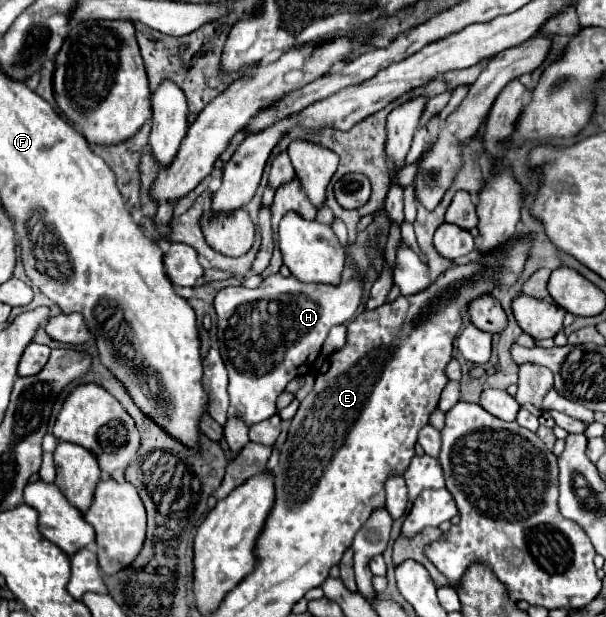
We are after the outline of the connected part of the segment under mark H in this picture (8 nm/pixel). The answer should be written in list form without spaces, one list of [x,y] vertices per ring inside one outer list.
[[[346,265],[342,283],[336,287],[320,285],[320,283],[300,283],[294,277],[282,277],[280,273],[276,273],[266,277],[262,285],[256,289],[246,289],[246,287],[222,289],[216,295],[214,307],[218,313],[218,335],[222,335],[220,355],[230,375],[228,417],[236,415],[236,417],[242,417],[248,425],[254,425],[276,415],[278,395],[284,391],[288,381],[300,375],[308,375],[312,371],[328,331],[334,325],[348,323],[358,313],[358,307],[362,305],[362,293],[364,293],[364,281],[358,275],[356,265]]]

